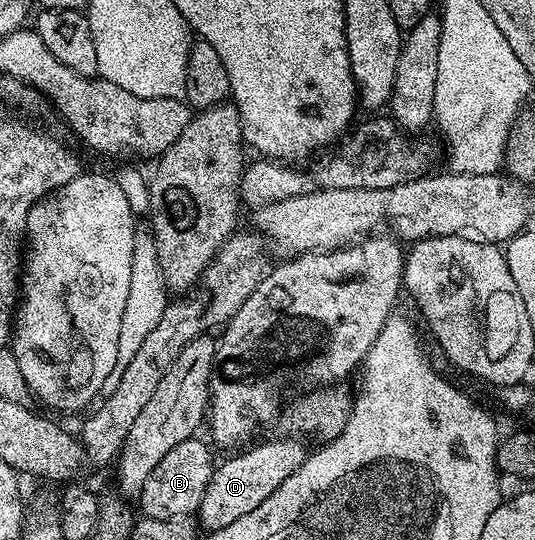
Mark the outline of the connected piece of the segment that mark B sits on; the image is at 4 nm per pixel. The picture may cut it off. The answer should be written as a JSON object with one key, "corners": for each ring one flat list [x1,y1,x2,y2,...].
{"corners":[[195,436,178,443,178,447,168,452,166,459,162,459,162,463,150,471,144,492,138,498,138,504,144,508,143,516,150,519,174,519,193,516,199,510,202,495,206,495,206,483,210,483,214,468,213,450,207,440,200,440,199,436]]}

